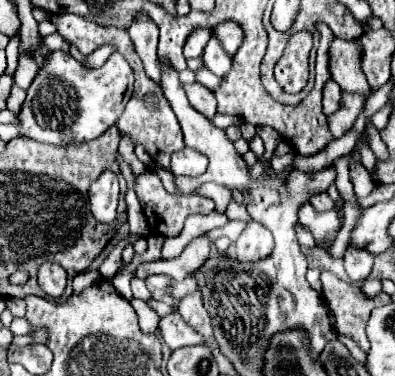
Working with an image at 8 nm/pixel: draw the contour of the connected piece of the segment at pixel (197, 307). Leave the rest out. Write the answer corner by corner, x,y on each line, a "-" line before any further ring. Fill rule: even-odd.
192,294
188,298
184,298
180,302
180,308
178,308
180,316
200,334
204,336
204,342
206,346
210,348
218,348
218,342
214,338
214,330
212,330
212,318
208,316
204,304
202,304
202,296
200,294

